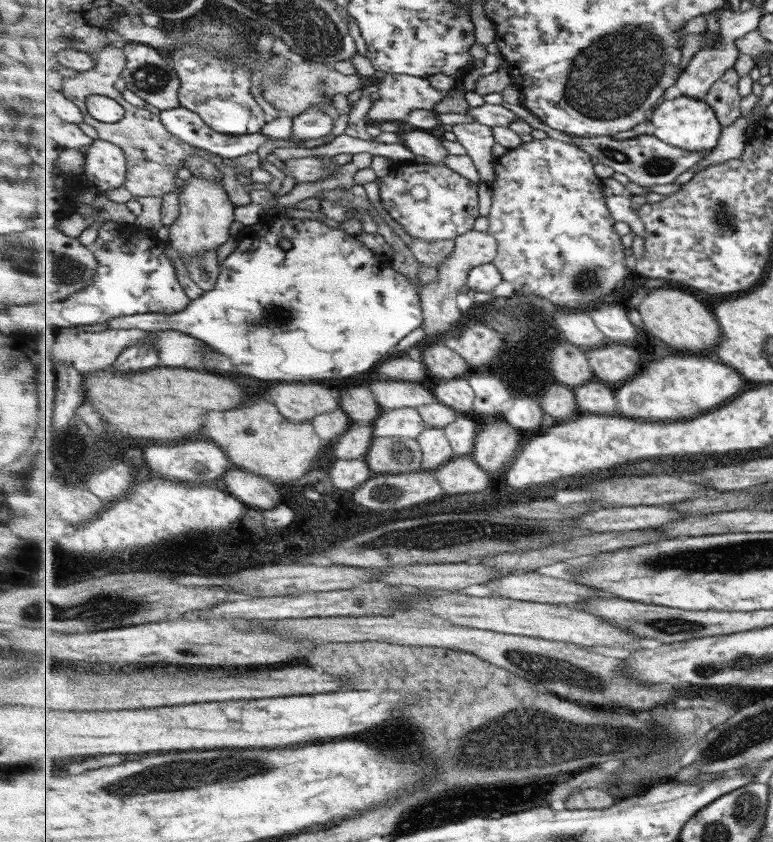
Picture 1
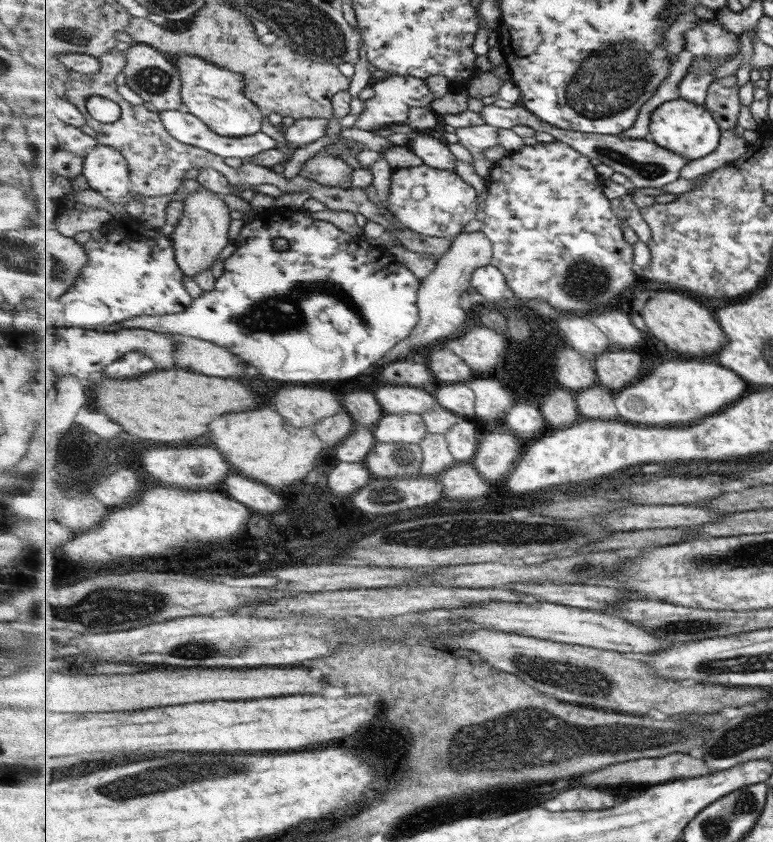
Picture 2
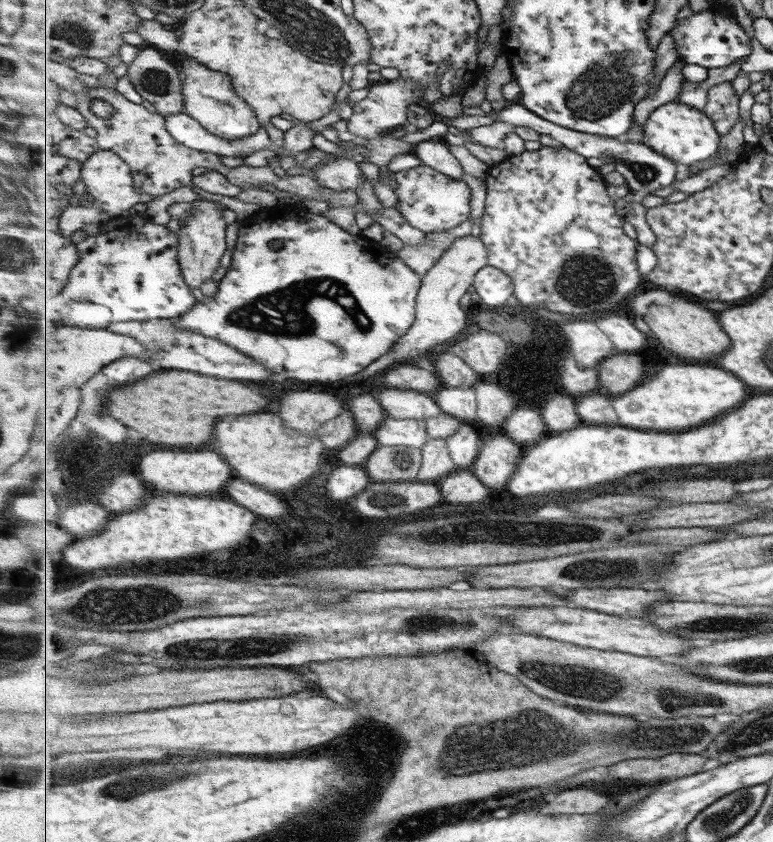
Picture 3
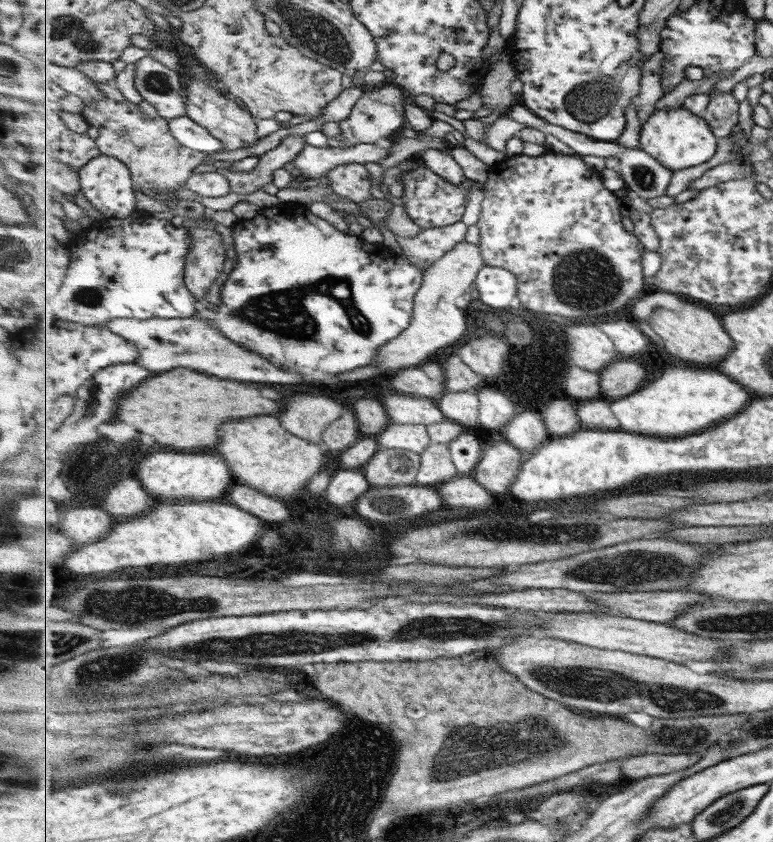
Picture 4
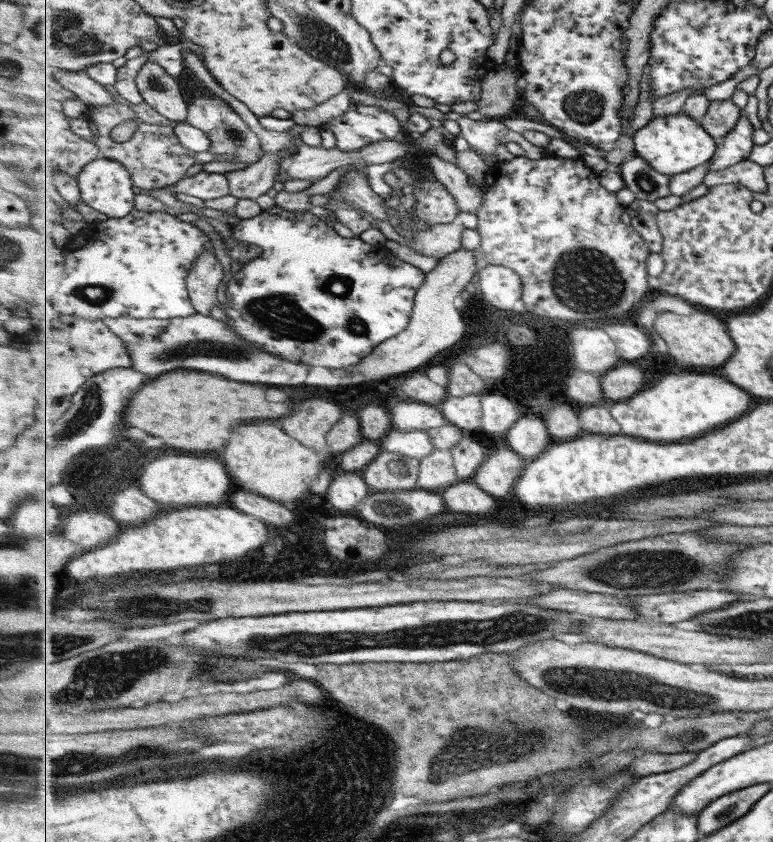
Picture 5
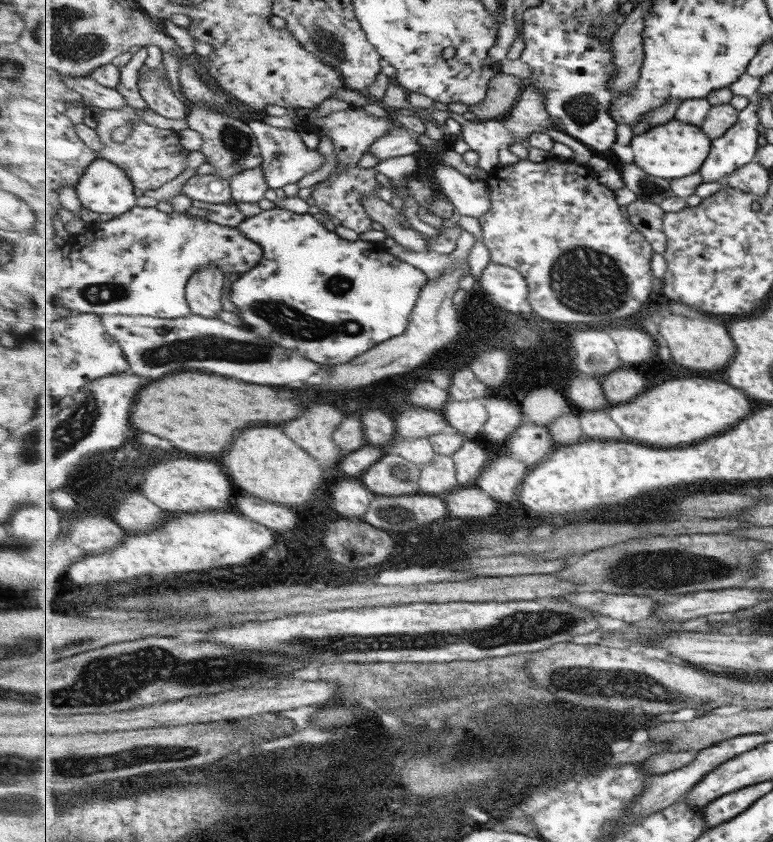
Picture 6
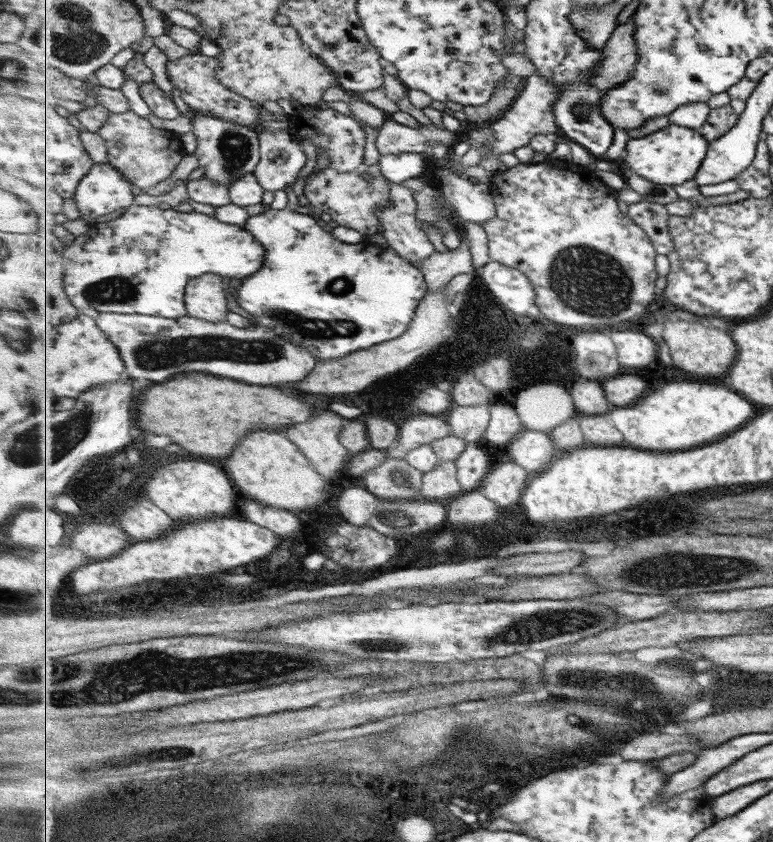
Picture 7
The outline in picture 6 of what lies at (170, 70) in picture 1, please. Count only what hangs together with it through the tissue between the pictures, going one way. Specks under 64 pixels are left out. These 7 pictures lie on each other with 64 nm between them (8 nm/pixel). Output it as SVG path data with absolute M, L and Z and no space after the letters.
M149 70L140 77L138 85L140 93L154 112L173 120L188 117L189 110L175 96L173 84L162 74Z

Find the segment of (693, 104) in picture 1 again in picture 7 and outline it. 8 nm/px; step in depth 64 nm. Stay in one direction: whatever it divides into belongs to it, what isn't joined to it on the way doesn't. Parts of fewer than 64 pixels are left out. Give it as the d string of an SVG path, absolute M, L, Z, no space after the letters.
M673 124L650 135L630 139L625 149L627 157L624 161L627 172L635 171L651 182L674 187L696 178L710 150L710 142L701 130Z

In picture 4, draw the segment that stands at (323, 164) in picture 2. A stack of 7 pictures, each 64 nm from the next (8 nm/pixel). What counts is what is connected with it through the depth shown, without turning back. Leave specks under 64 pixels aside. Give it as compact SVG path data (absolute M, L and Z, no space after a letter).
M340 164L328 170L324 179L328 179L327 182L337 195L347 197L355 203L372 198L369 172L363 164Z

